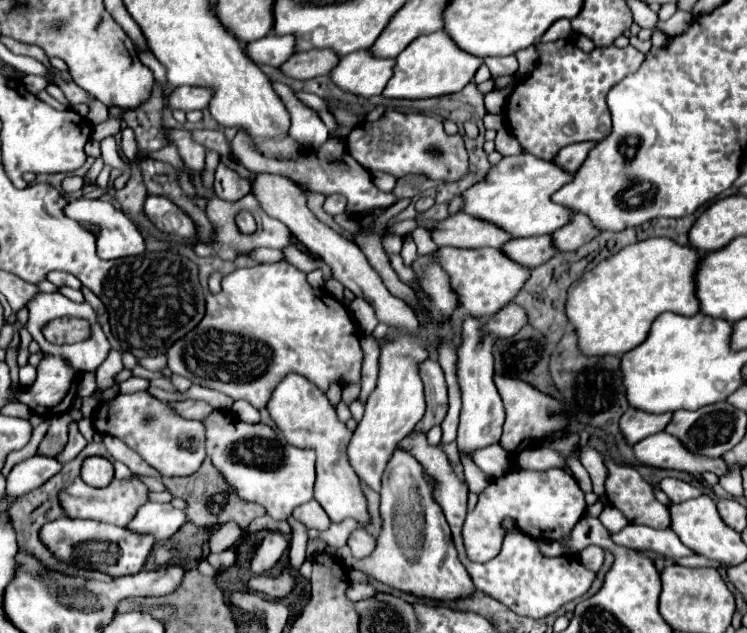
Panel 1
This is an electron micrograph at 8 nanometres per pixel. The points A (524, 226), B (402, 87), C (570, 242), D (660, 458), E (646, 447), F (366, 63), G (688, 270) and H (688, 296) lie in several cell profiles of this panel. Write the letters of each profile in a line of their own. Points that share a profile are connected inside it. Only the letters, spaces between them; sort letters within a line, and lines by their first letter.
A
B
C
D E
F
G H

